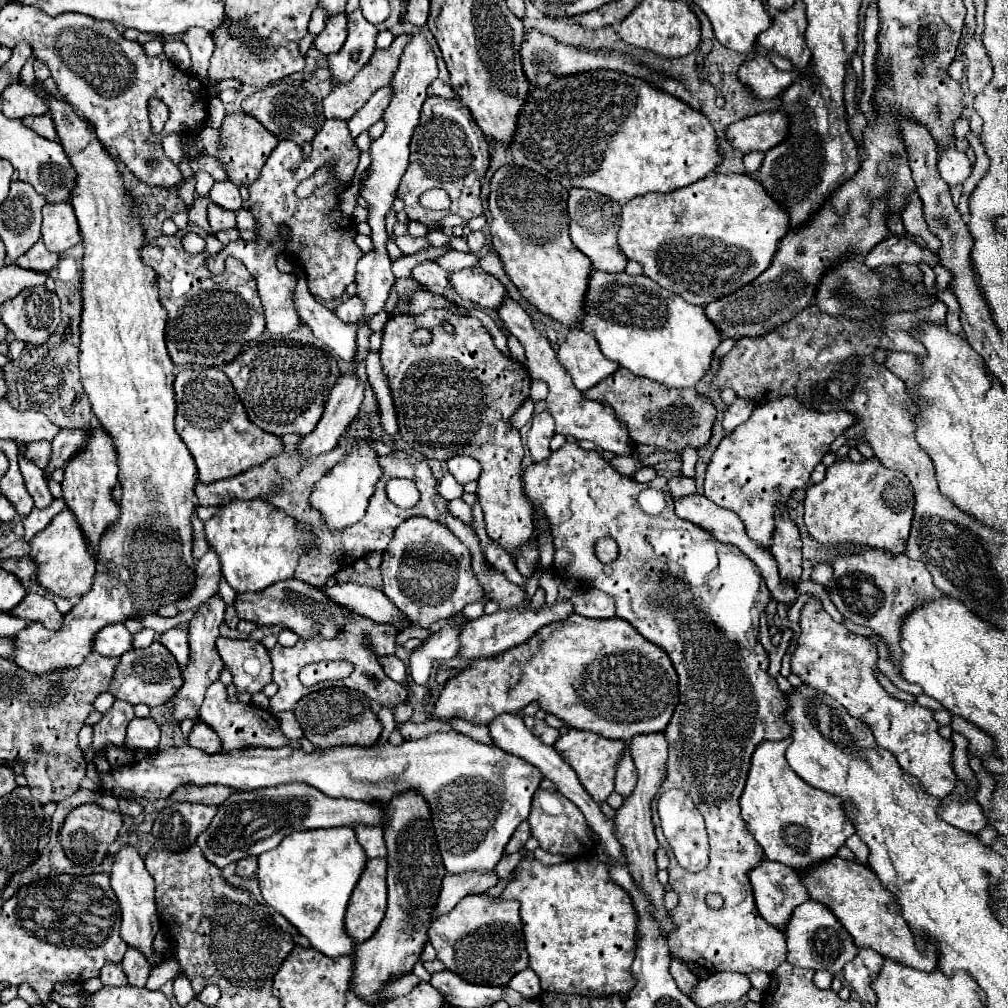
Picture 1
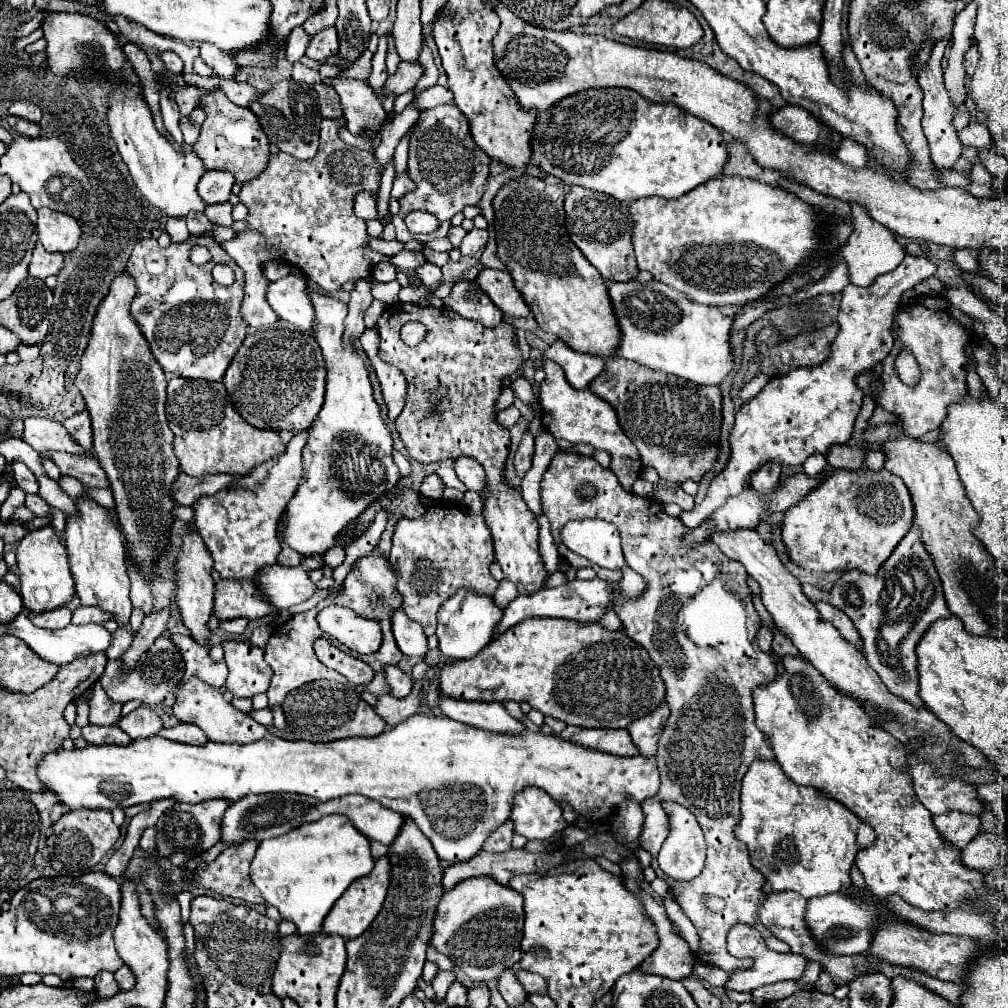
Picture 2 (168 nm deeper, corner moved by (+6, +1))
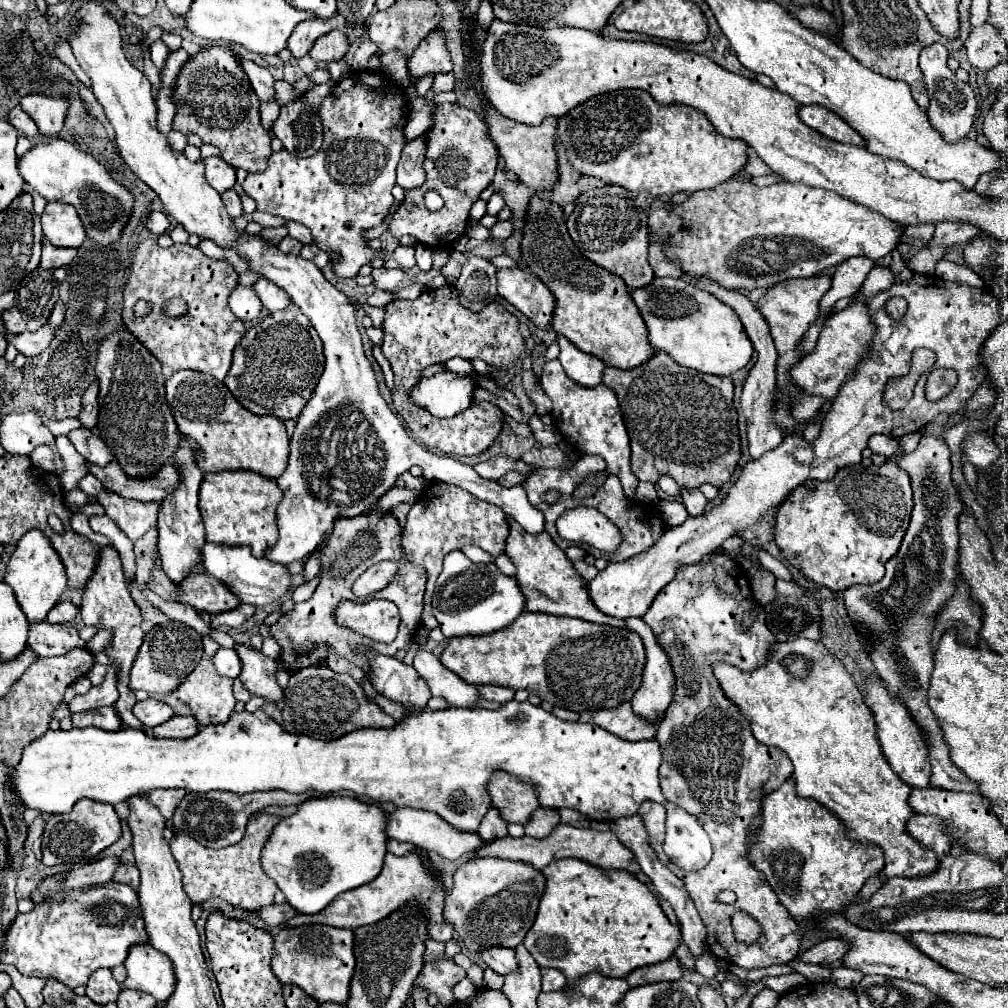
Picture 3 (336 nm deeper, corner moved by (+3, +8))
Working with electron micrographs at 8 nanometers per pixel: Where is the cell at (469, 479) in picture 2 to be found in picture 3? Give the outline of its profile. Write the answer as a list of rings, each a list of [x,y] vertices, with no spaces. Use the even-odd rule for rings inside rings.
[[[500,455],[500,457],[494,457],[494,459],[486,461],[486,463],[474,465],[474,471],[478,471],[478,475],[484,477],[484,479],[496,481],[496,479],[500,479],[504,473],[508,473],[508,471],[516,471],[516,473],[520,473],[522,477],[526,477],[526,475],[530,475],[532,467],[530,467],[528,463],[524,463],[524,461],[520,461],[520,459],[512,459],[512,457]]]

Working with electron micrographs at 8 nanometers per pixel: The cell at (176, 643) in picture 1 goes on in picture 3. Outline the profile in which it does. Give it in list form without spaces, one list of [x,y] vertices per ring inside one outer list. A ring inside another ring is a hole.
[[[218,649],[212,663],[220,675],[230,677],[230,679],[236,679],[242,671],[242,663],[240,663],[236,649]]]

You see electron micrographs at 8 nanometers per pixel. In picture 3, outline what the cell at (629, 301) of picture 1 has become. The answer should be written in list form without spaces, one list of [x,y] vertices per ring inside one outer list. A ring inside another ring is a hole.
[[[656,277],[648,287],[632,291],[632,299],[638,305],[642,317],[648,325],[648,339],[650,339],[652,347],[668,353],[676,363],[696,369],[700,373],[708,373],[708,375],[732,375],[734,371],[746,367],[748,361],[752,359],[752,353],[754,353],[752,343],[750,343],[746,331],[742,329],[742,323],[740,323],[738,315],[732,311],[732,307],[720,303],[714,295],[710,295],[702,289],[696,289],[692,283],[688,283],[684,279]]]

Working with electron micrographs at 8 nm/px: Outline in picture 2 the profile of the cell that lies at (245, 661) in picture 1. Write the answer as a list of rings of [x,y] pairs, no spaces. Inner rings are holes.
[[[227,640],[221,646],[229,668],[225,684],[229,692],[235,698],[253,698],[259,692],[267,692],[273,670],[265,662],[263,650],[241,640]]]

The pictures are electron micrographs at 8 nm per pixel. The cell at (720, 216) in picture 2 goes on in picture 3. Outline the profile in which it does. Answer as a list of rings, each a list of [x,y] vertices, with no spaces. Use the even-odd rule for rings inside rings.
[[[728,179],[726,183],[722,183],[720,187],[714,187],[714,189],[706,189],[706,191],[698,191],[698,193],[692,193],[688,197],[688,201],[684,205],[672,205],[668,201],[654,201],[652,207],[650,207],[650,241],[652,243],[660,243],[666,251],[666,255],[670,259],[678,259],[680,265],[682,265],[682,271],[688,273],[688,275],[694,275],[694,277],[708,277],[716,283],[720,283],[722,287],[726,289],[736,289],[736,291],[752,291],[752,289],[768,289],[772,285],[776,285],[778,281],[784,281],[784,279],[790,279],[790,277],[812,277],[812,275],[818,275],[820,271],[828,271],[832,267],[838,267],[840,263],[844,263],[846,259],[850,257],[856,257],[856,255],[864,255],[872,261],[878,261],[880,257],[888,255],[890,251],[894,251],[904,235],[904,225],[902,223],[896,223],[896,221],[890,221],[886,217],[882,217],[880,213],[864,207],[864,205],[858,205],[850,199],[844,199],[840,197],[838,193],[834,191],[826,191],[826,189],[816,189],[816,187],[808,187],[808,185],[796,185],[796,183],[776,183],[776,185],[768,185],[768,187],[754,187],[750,181],[738,181],[738,179]]]

